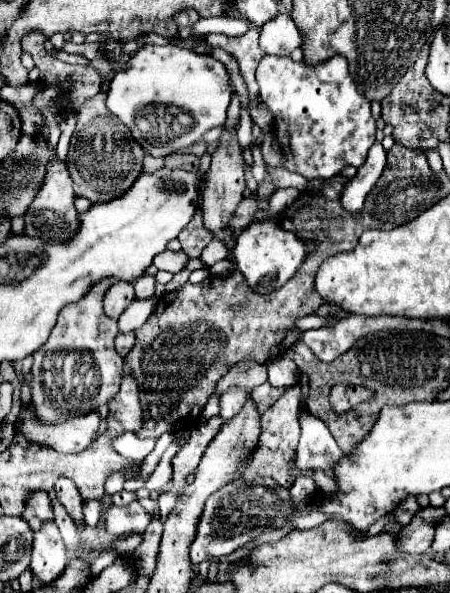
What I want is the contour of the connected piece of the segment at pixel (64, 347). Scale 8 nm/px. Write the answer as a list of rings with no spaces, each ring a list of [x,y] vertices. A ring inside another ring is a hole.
[[[106,278],[98,282],[96,288],[92,288],[82,300],[64,306],[48,342],[32,354],[32,404],[36,414],[46,422],[62,422],[72,416],[94,412],[100,404],[108,404],[120,388],[124,360],[114,348],[118,326],[116,320],[108,318],[102,310],[102,296],[110,284],[114,284],[114,280]]]

